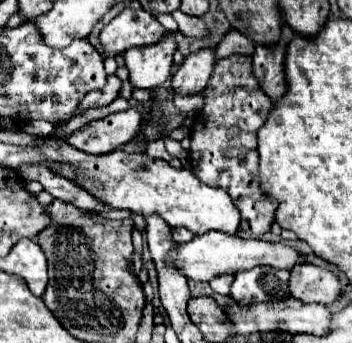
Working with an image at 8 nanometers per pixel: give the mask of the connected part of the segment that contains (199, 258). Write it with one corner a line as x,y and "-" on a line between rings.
209,232
205,236
195,236
187,244
179,244
173,254
169,254
169,262
183,270
183,274
191,280
213,280
223,274
237,274
243,270
251,270
255,266
273,266
283,270
293,270
295,264
305,262
305,256
281,242
265,242
265,240
243,240
239,236
231,236
225,232

